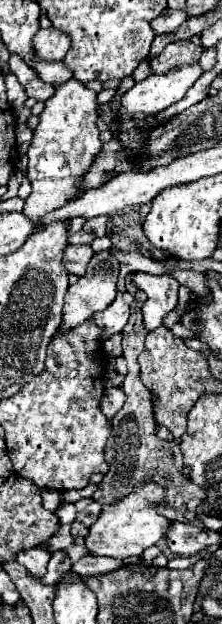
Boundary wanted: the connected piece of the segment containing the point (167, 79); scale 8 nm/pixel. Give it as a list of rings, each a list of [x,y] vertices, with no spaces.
[[[194,63],[186,67],[176,67],[166,75],[146,77],[122,97],[122,113],[160,113],[172,103],[180,101],[202,73],[204,69]]]

